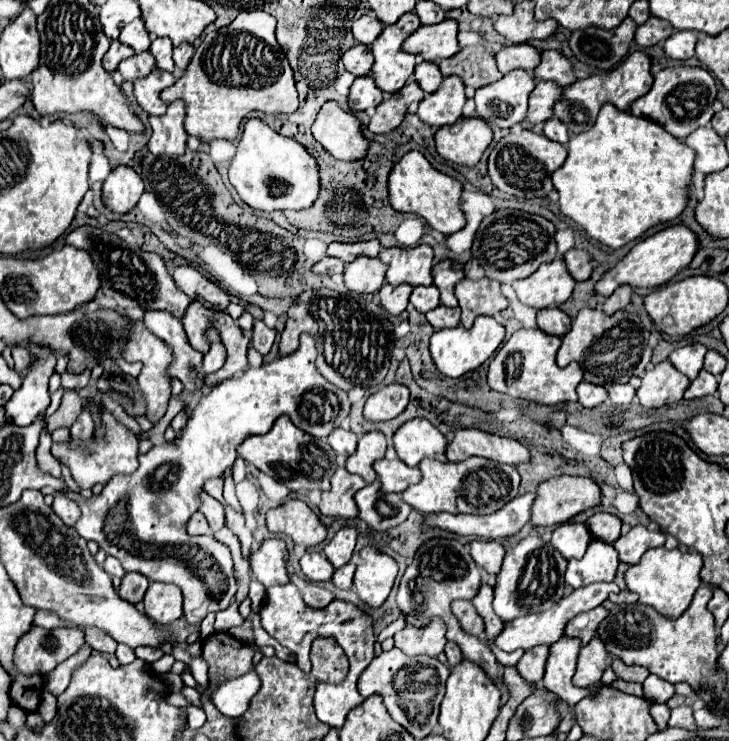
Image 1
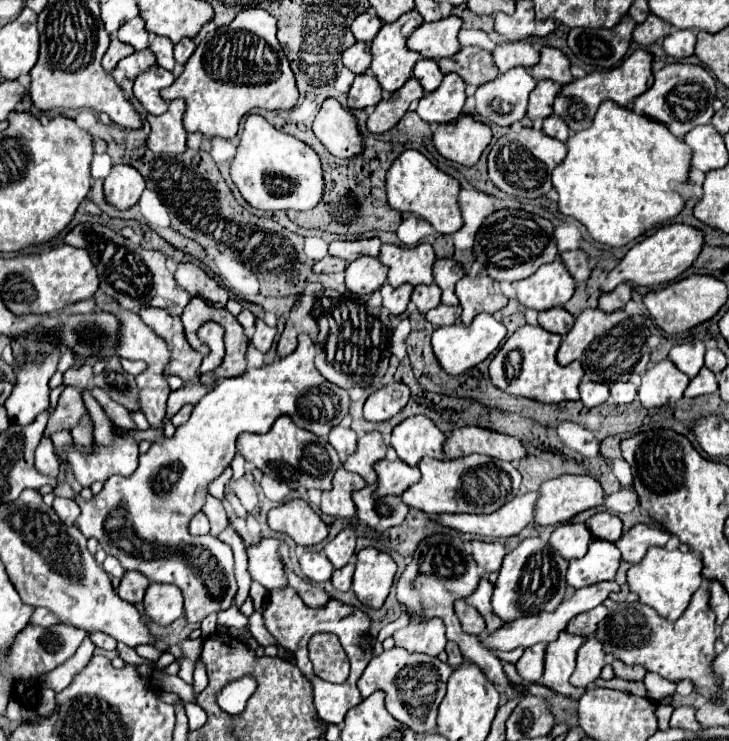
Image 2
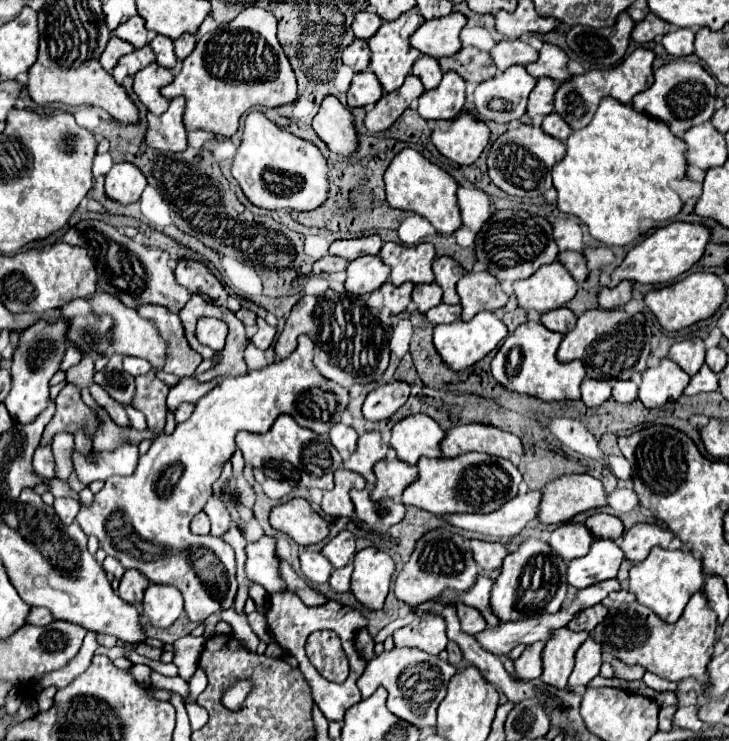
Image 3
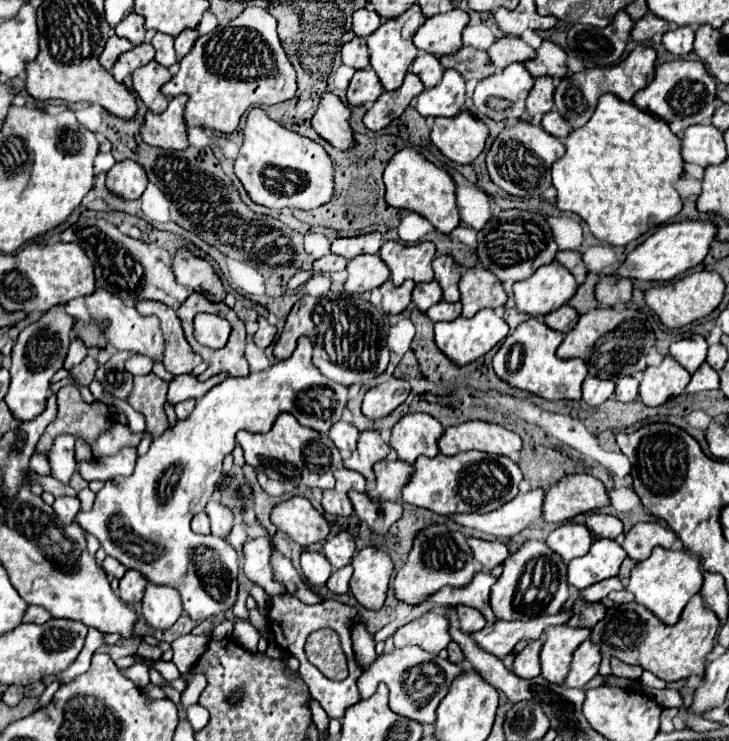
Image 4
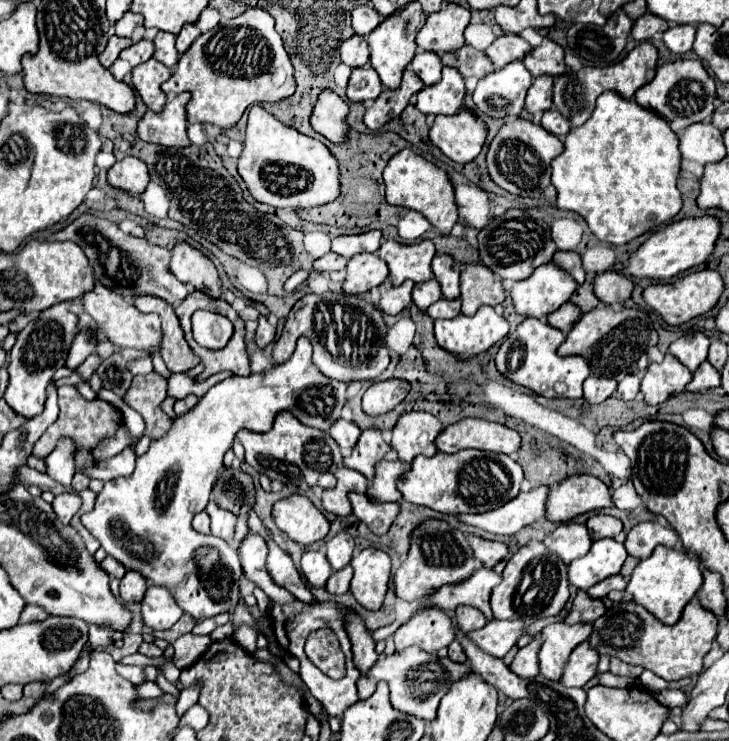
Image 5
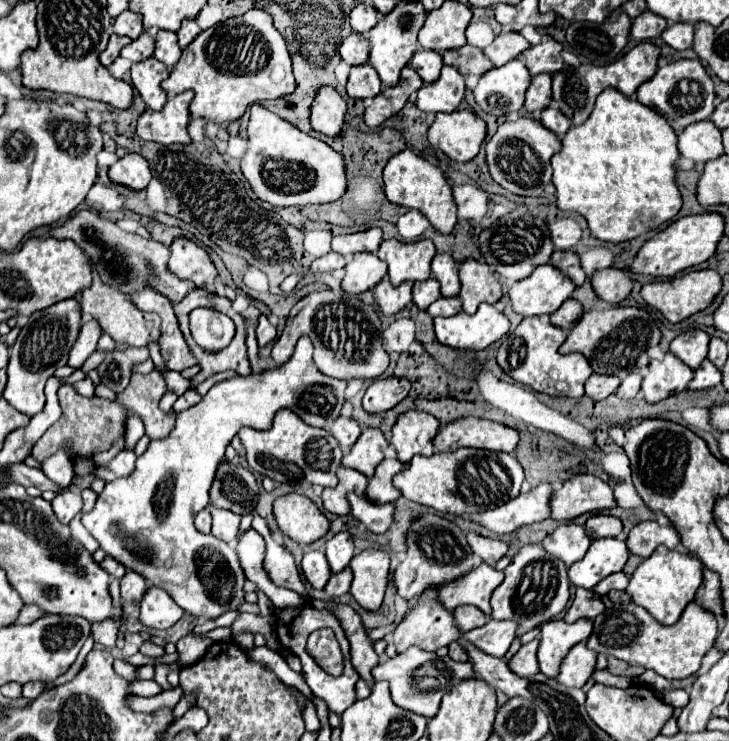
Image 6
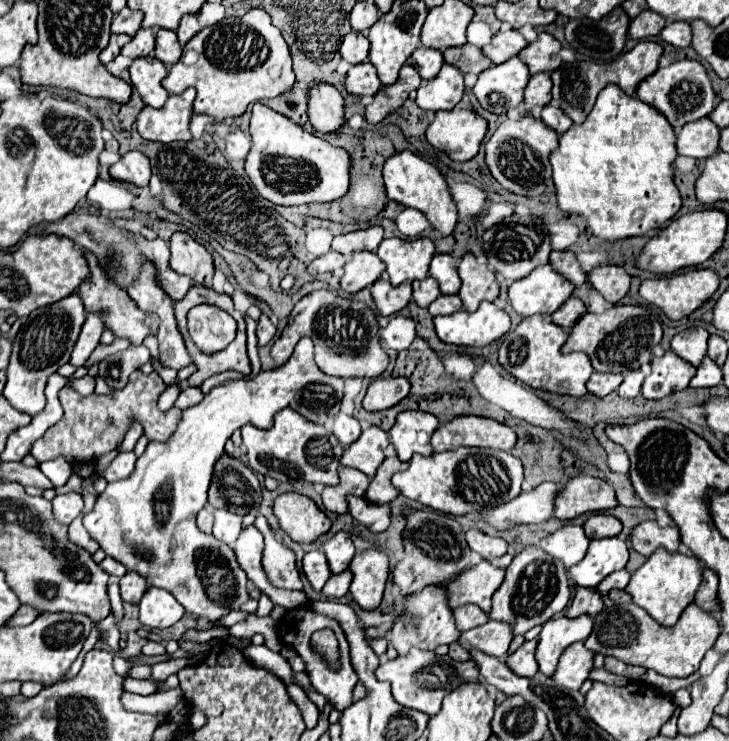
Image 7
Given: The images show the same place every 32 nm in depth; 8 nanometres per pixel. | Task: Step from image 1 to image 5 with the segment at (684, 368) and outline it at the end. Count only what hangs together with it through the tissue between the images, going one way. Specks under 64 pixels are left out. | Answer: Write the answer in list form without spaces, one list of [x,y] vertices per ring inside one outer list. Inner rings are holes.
[[[692,332],[670,344],[670,354],[680,360],[690,372],[694,372],[708,354],[708,338],[702,332]]]

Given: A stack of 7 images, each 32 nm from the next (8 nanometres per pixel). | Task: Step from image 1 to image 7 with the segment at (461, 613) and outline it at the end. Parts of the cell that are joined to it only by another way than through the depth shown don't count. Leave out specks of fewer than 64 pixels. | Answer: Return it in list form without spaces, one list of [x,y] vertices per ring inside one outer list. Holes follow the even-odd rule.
[[[466,604],[466,606],[456,608],[454,618],[456,618],[456,626],[458,626],[460,632],[482,626],[482,624],[488,622],[488,616],[480,608],[476,608],[474,604]]]

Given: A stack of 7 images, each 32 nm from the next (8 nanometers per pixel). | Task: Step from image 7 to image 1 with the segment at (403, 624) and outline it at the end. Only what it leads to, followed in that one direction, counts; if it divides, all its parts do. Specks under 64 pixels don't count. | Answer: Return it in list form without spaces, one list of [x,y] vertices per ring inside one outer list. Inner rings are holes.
[[[432,620],[430,626],[426,628],[406,626],[394,636],[394,644],[408,656],[426,654],[434,658],[444,650],[444,644],[446,644],[444,634],[446,634],[446,624],[442,620]]]

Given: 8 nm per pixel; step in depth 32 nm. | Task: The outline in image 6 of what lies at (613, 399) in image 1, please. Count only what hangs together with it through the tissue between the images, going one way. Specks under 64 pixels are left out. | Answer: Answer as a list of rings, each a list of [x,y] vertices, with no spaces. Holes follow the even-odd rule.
[[[632,372],[632,374],[628,374],[628,376],[620,382],[620,386],[618,386],[618,390],[616,390],[616,396],[618,396],[618,398],[624,398],[624,400],[630,400],[630,398],[638,396],[640,384],[642,384],[642,376],[636,374],[636,372]]]

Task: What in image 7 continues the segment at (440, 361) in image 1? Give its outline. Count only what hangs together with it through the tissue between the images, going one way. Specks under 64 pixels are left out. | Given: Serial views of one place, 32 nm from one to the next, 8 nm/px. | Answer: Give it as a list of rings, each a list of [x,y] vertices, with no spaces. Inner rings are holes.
[[[482,302],[472,314],[460,310],[452,316],[436,316],[434,326],[438,338],[446,344],[482,348],[510,330],[510,318],[492,302]]]

